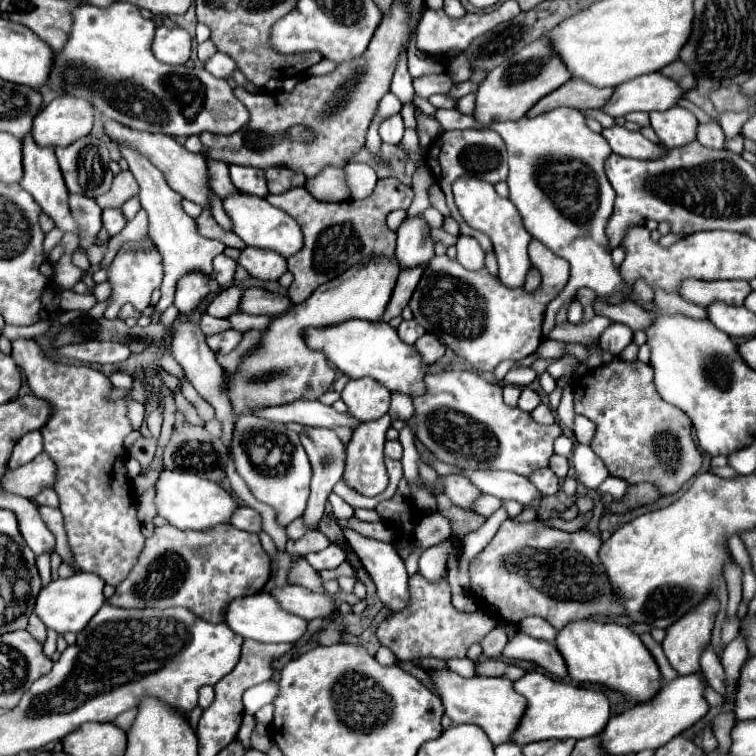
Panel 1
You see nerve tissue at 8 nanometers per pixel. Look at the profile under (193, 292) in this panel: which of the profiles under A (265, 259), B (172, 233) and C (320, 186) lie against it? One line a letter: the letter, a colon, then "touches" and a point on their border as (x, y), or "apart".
A: apart
B: touches (184, 275)
C: apart

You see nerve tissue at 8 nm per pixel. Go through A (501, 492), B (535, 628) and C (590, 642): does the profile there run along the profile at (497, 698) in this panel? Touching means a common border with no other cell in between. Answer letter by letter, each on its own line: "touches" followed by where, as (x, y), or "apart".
A: apart
B: apart
C: apart

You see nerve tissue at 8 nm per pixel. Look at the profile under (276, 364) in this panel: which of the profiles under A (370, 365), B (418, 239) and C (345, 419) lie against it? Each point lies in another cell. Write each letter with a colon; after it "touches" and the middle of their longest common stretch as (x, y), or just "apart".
A: touches (328, 327)
B: touches (397, 263)
C: touches (286, 402)

